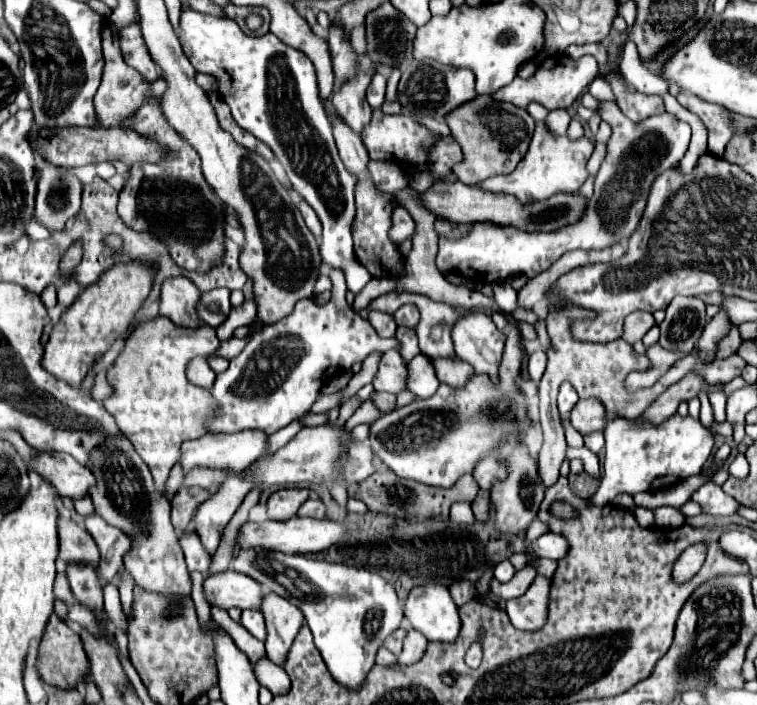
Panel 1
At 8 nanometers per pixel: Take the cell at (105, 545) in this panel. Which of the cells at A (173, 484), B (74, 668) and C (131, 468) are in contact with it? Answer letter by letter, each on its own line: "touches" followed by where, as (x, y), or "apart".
A: apart
B: apart
C: touches (119, 530)

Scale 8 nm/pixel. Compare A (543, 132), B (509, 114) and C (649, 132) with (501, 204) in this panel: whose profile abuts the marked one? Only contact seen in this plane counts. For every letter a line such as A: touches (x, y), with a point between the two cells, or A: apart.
A: touches (520, 200)
B: touches (467, 184)
C: touches (537, 231)

